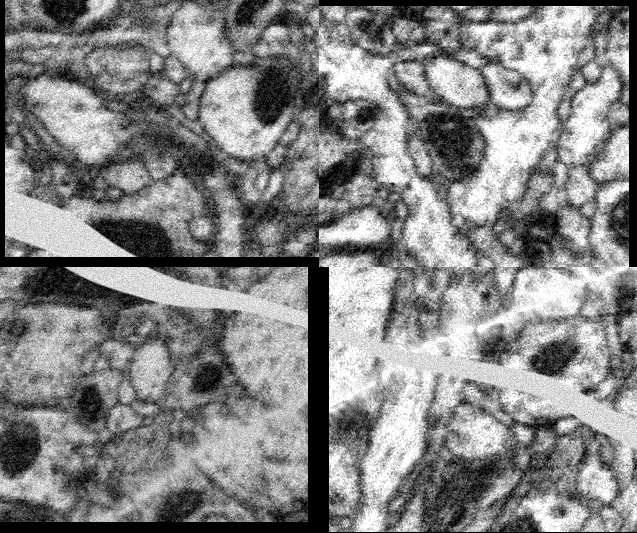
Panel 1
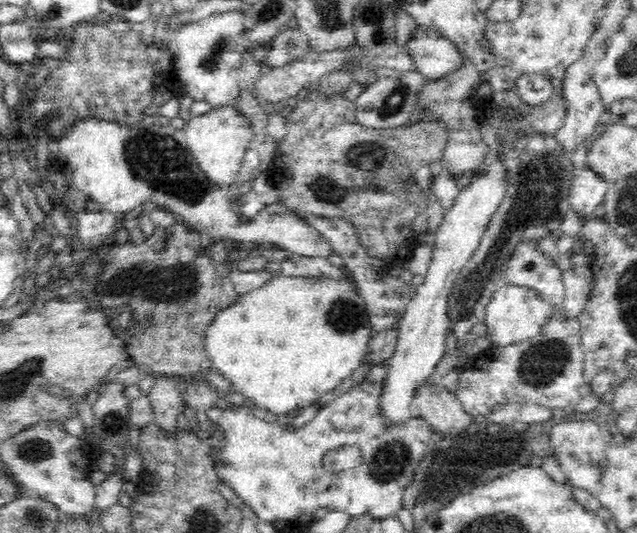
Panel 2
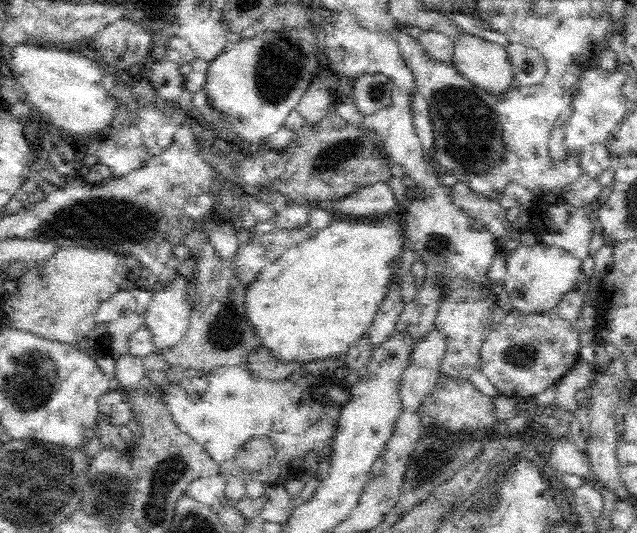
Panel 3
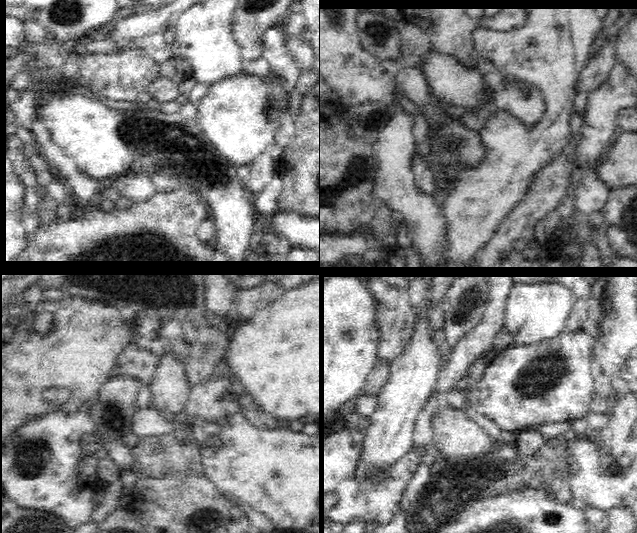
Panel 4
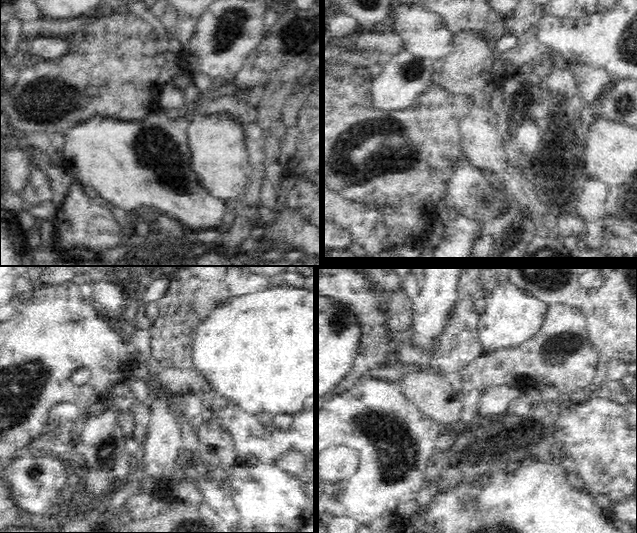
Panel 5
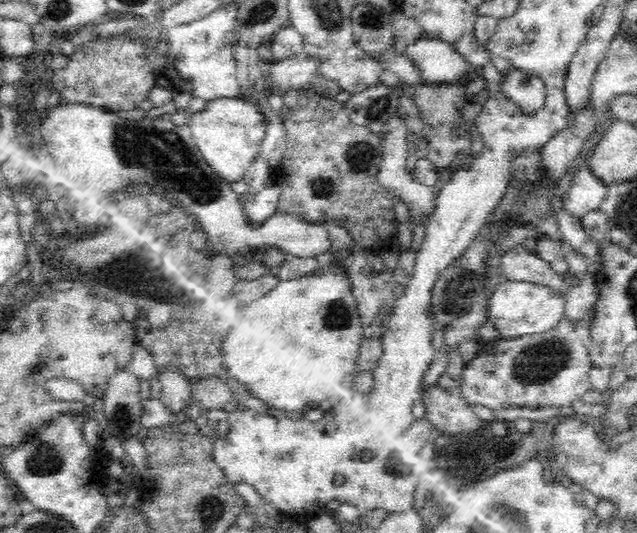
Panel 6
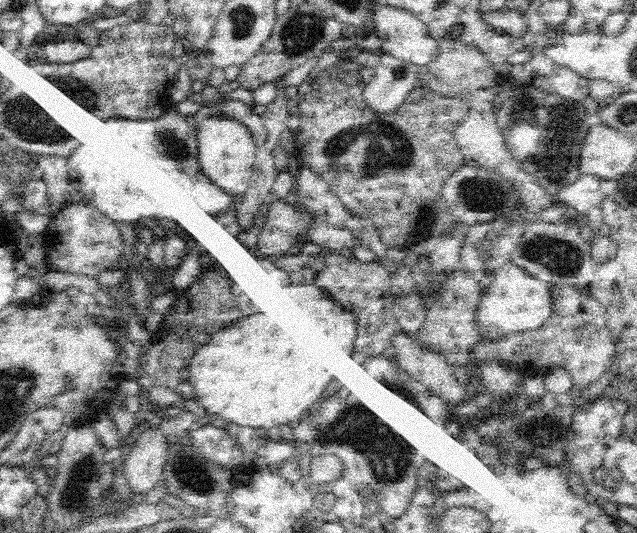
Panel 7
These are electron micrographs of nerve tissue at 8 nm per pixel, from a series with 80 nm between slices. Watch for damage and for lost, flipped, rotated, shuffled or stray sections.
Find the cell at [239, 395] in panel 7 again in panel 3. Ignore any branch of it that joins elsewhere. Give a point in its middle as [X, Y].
[309, 306]

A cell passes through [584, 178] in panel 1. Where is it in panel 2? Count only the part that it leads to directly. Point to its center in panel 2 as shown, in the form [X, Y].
[589, 191]

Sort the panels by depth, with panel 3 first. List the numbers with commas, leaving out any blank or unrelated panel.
3, 1, 4, 6, 2, 5, 7

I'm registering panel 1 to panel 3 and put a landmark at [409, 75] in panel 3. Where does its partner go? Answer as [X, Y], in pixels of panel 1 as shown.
[392, 103]

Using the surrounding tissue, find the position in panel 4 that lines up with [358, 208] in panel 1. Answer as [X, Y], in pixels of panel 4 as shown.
[358, 223]

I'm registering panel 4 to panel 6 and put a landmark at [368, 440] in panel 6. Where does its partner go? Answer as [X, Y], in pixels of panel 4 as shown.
[358, 458]

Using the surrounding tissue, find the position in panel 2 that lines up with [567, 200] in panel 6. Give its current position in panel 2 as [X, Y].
[572, 195]

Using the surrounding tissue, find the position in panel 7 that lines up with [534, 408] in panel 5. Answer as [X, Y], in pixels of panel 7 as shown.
[544, 405]

